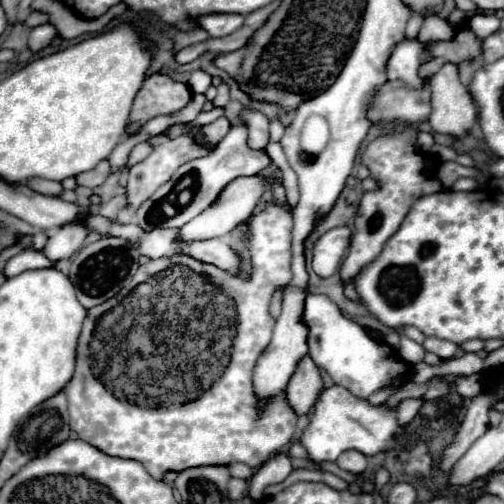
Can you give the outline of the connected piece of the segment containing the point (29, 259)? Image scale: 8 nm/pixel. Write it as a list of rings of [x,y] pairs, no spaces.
[[[24,251],[24,253],[14,255],[6,263],[4,277],[10,279],[10,277],[20,275],[22,271],[28,271],[28,269],[44,269],[44,267],[56,267],[56,263],[52,263],[42,251]]]

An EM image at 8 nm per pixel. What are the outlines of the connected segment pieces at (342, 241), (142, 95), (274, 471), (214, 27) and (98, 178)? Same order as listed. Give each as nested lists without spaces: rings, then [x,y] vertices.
[[[336,227],[326,231],[312,247],[312,271],[322,277],[328,279],[338,271],[338,265],[342,263],[342,255],[344,249],[348,245],[348,237],[350,231],[346,227]]]
[[[164,73],[150,75],[134,99],[126,135],[138,133],[138,129],[144,123],[158,115],[172,115],[184,109],[190,103],[190,99],[192,93],[188,85],[174,81],[170,75]]]
[[[278,453],[276,457],[272,457],[270,461],[266,461],[252,477],[250,481],[250,497],[252,499],[262,499],[262,493],[268,485],[274,483],[282,483],[288,475],[292,473],[292,463],[290,457],[286,453]]]
[[[208,13],[208,15],[196,17],[194,21],[198,27],[206,29],[210,37],[224,37],[240,29],[244,23],[244,17],[232,15],[232,13]]]
[[[104,159],[94,169],[76,175],[76,183],[82,187],[98,187],[106,181],[106,177],[108,177],[108,161]]]

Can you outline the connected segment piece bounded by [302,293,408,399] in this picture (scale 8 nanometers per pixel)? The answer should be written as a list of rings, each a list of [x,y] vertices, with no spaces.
[[[306,293],[302,323],[310,329],[308,355],[312,357],[312,361],[320,369],[324,369],[336,385],[350,389],[358,397],[366,399],[376,389],[388,383],[398,383],[400,377],[408,371],[408,365],[400,359],[394,359],[394,351],[386,343],[370,339],[364,327],[360,327],[352,319],[346,319],[326,295]]]

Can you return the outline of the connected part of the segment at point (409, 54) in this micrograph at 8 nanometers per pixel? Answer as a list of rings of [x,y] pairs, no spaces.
[[[404,37],[390,53],[386,61],[386,75],[390,81],[402,79],[410,87],[420,87],[422,81],[418,77],[418,65],[420,65],[420,51],[422,43],[418,39]]]

